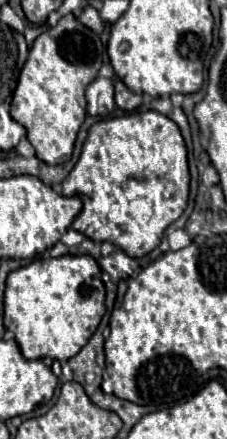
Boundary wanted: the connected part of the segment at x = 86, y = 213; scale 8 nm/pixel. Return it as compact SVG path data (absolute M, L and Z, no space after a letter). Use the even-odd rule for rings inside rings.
M155 110L95 122L83 144L79 162L63 180L63 196L79 196L85 204L71 224L73 230L95 242L111 242L127 256L147 256L159 246L165 228L173 224L187 206L189 166L177 124ZM131 180L147 184L133 184L131 188ZM137 202L149 202L149 214L137 214L137 208L133 208Z

